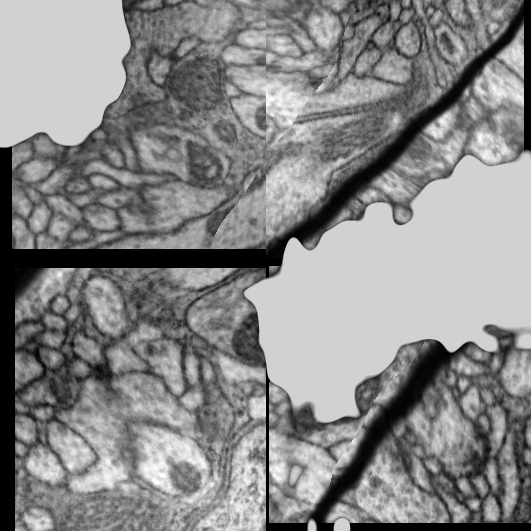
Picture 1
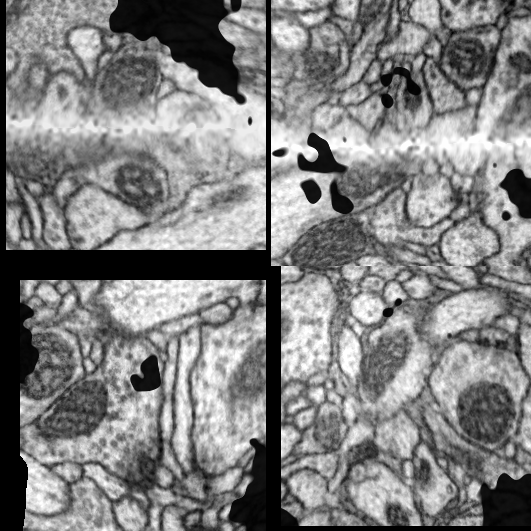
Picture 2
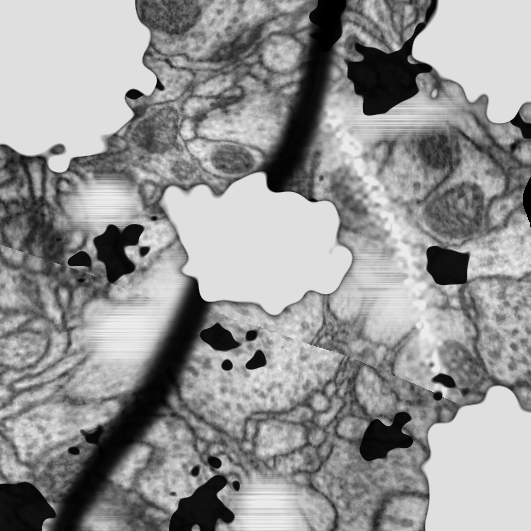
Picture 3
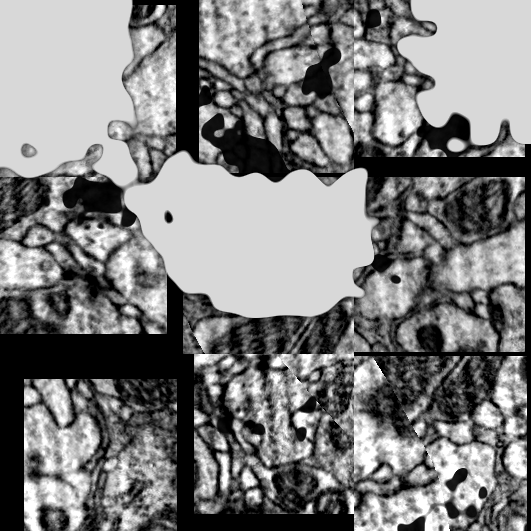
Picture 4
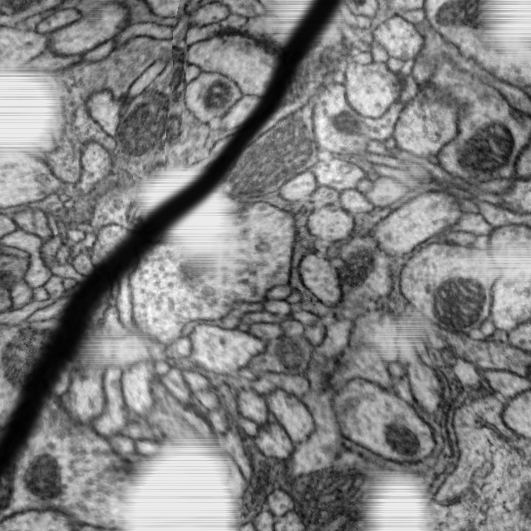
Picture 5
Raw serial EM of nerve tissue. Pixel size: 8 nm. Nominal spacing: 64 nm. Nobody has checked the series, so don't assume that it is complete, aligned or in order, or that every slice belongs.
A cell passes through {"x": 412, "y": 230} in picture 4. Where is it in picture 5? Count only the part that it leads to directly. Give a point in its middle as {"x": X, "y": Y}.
{"x": 387, "y": 190}

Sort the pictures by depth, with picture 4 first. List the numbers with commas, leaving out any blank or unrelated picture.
4, 3, 1, 5, 2

